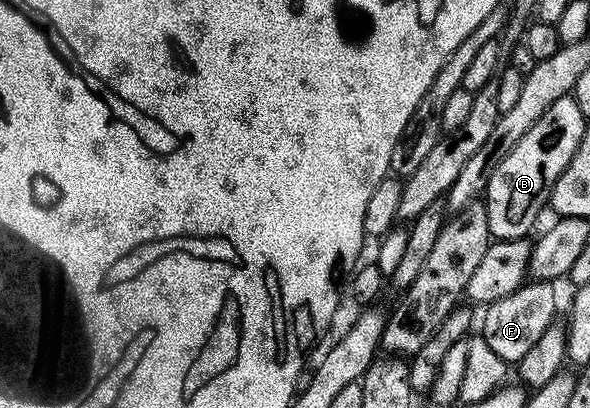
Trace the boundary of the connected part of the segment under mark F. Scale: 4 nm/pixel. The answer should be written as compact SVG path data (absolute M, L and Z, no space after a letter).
M530 281L521 286L518 291L510 296L496 300L485 308L486 316L482 319L480 334L488 341L492 353L500 357L508 365L517 364L540 341L540 333L548 329L548 325L555 322L554 315L554 291L549 282Z

